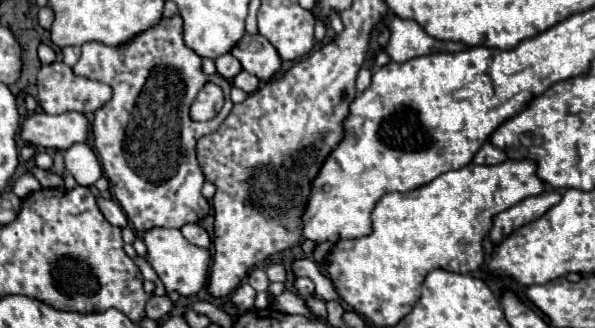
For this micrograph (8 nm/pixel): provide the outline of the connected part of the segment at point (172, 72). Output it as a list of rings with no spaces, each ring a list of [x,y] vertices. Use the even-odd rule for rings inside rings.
[[[172,16],[172,18],[162,18],[162,22],[156,28],[150,28],[148,32],[136,36],[130,44],[122,48],[112,48],[100,42],[84,44],[82,56],[72,68],[74,74],[96,80],[96,82],[104,82],[112,88],[112,100],[108,100],[100,110],[94,112],[94,120],[92,120],[94,150],[102,164],[104,176],[110,182],[112,196],[124,210],[132,228],[138,232],[144,232],[156,226],[182,228],[186,224],[200,224],[204,216],[208,216],[210,212],[208,200],[200,194],[204,176],[196,162],[196,142],[198,138],[218,130],[218,126],[224,122],[224,118],[232,110],[232,100],[230,100],[228,80],[220,78],[220,74],[206,76],[200,66],[202,66],[202,58],[184,44],[182,18]],[[206,82],[216,82],[220,88],[224,88],[226,102],[216,118],[206,122],[192,122],[188,116],[190,104],[194,102],[198,90]]]

